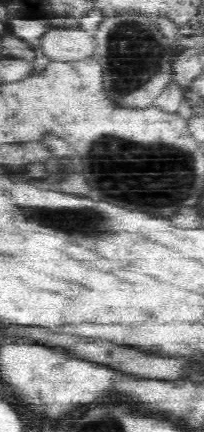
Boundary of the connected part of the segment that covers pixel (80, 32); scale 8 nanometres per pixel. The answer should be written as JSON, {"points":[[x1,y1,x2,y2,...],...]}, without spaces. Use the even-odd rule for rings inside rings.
{"points":[[53,27,42,37,44,54,56,60,81,60,95,54,95,34,82,27]]}

